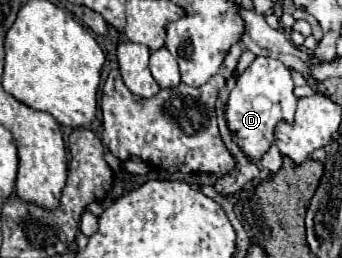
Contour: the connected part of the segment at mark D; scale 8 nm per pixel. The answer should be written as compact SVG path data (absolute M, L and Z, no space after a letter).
M256 57L254 63L238 77L234 89L230 91L226 103L226 125L232 135L232 141L248 155L252 161L260 161L264 153L274 143L274 129L280 121L294 123L298 97L294 95L294 83L288 67L270 57Z

